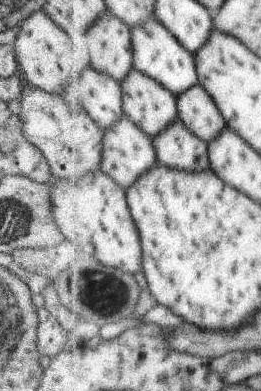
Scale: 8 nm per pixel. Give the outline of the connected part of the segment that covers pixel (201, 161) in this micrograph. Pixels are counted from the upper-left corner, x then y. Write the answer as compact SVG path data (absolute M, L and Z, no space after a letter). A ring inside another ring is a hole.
M181 119L153 137L158 163L177 171L207 171L211 167L208 144Z

